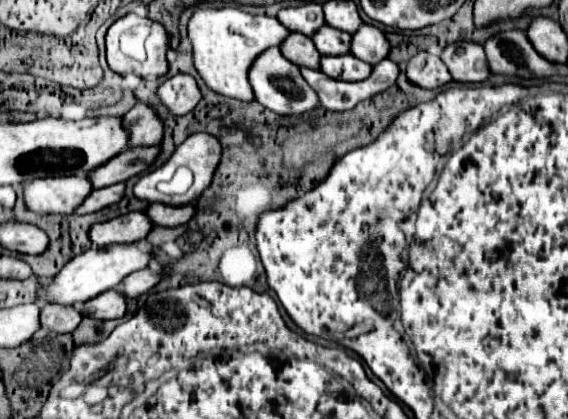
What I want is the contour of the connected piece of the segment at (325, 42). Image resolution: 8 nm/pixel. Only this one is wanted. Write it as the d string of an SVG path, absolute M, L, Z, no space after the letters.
M323 27L321 31L317 31L317 35L311 37L315 47L319 49L321 55L347 55L351 53L351 35L337 31L333 27Z

